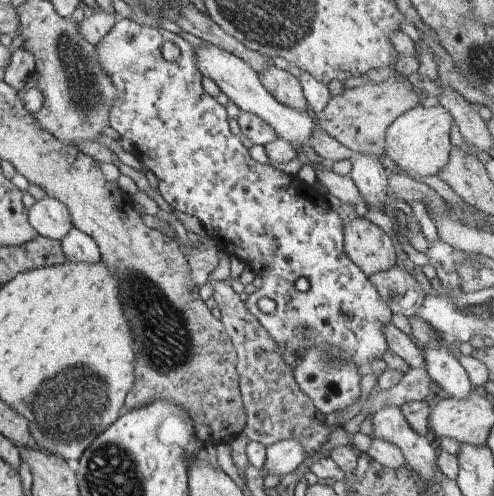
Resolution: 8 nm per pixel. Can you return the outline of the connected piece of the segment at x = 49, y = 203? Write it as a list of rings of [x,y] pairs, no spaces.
[[[45,196],[28,209],[28,220],[32,228],[47,239],[64,238],[73,227],[66,206],[54,197]]]

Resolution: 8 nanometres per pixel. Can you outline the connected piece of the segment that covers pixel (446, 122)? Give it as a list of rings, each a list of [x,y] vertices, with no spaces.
[[[418,104],[401,114],[387,128],[385,154],[412,176],[437,175],[450,158],[453,147],[450,130],[454,121],[453,116],[441,104],[430,107]]]

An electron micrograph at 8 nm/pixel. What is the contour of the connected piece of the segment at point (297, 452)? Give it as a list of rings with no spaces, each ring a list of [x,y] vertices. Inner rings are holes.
[[[280,441],[267,447],[265,468],[270,474],[282,477],[293,472],[306,457],[298,442]]]

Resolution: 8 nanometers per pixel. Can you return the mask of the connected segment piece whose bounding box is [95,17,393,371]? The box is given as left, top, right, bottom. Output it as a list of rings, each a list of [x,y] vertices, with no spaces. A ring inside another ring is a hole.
[[[118,18],[114,23],[114,26],[110,29],[108,34],[102,37],[102,40],[95,46],[96,52],[99,56],[99,60],[104,64],[104,70],[112,75],[111,83],[117,90],[117,99],[114,101],[113,108],[110,111],[109,124],[116,132],[120,133],[123,138],[129,138],[132,140],[135,146],[136,154],[142,159],[145,170],[152,170],[158,180],[158,189],[164,200],[175,209],[182,210],[188,214],[196,215],[199,218],[201,224],[204,226],[207,236],[211,237],[220,250],[238,256],[240,260],[246,263],[246,266],[250,270],[254,271],[259,280],[262,280],[261,285],[256,286],[256,291],[252,293],[252,296],[245,301],[248,310],[260,321],[260,324],[270,333],[270,336],[277,342],[279,352],[284,354],[288,361],[295,363],[297,356],[294,358],[294,341],[296,337],[308,338],[315,344],[328,344],[330,347],[340,347],[345,352],[343,358],[352,363],[356,363],[358,368],[362,368],[365,371],[369,368],[369,365],[373,360],[382,359],[384,351],[387,349],[386,337],[383,333],[383,326],[390,322],[393,312],[391,308],[380,298],[377,288],[370,282],[369,277],[364,274],[364,271],[356,266],[349,259],[349,256],[345,253],[344,246],[344,222],[340,218],[340,215],[332,210],[329,202],[320,192],[314,190],[312,187],[307,186],[304,182],[301,182],[297,176],[287,175],[282,170],[276,169],[276,166],[272,167],[270,162],[261,164],[255,159],[250,157],[248,149],[244,147],[244,144],[230,131],[228,126],[228,116],[226,115],[226,108],[223,104],[220,104],[217,99],[210,96],[204,89],[202,84],[202,73],[195,65],[195,56],[193,52],[193,46],[190,45],[184,38],[176,33],[172,33],[162,27],[154,27],[152,25],[145,25],[144,23],[136,22],[132,19]],[[166,42],[174,42],[180,48],[179,57],[173,62],[166,61],[162,57],[162,46]],[[298,278],[306,278],[311,284],[308,292],[299,292],[294,290],[294,282]],[[261,298],[271,298],[276,302],[276,308],[271,313],[263,313],[258,307],[258,301]]]

